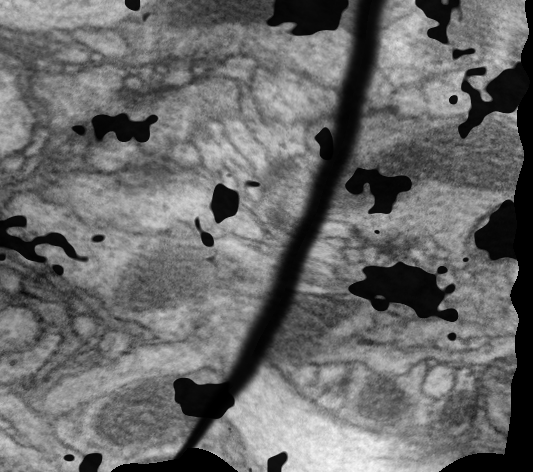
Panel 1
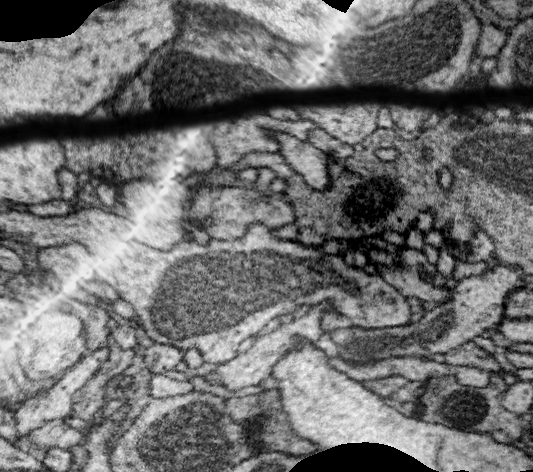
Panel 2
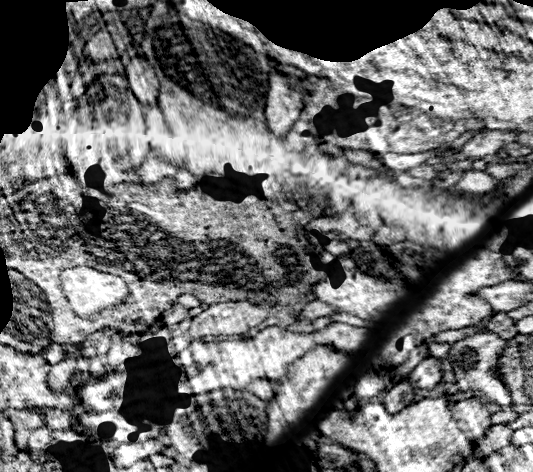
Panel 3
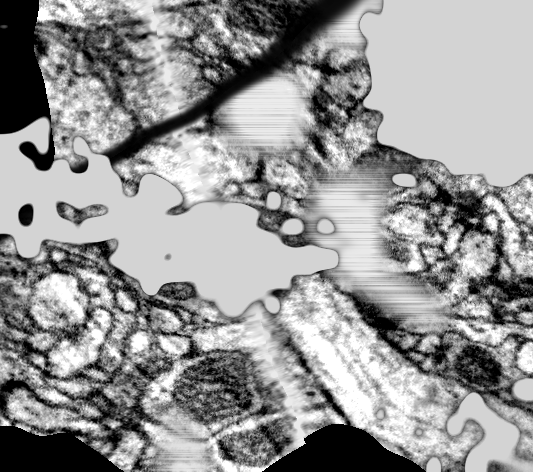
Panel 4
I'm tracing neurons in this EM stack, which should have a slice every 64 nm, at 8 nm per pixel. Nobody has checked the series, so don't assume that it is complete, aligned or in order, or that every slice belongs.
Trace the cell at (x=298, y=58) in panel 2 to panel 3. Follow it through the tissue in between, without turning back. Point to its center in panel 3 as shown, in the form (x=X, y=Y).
(x=285, y=98)

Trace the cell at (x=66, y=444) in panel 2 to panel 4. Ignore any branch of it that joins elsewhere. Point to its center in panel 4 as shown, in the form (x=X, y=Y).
(x=77, y=388)

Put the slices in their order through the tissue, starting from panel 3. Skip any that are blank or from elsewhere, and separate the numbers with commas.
3, 1, 4, 2

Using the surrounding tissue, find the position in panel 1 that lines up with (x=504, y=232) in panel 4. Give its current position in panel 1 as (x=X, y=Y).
(x=428, y=259)

